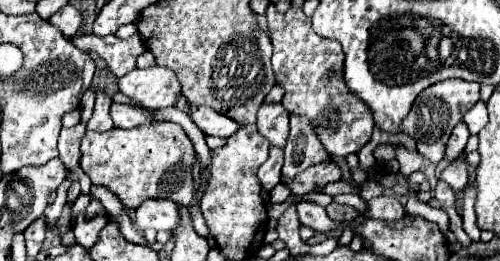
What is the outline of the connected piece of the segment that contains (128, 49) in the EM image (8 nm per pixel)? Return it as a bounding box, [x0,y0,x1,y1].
[74,34,146,76]

